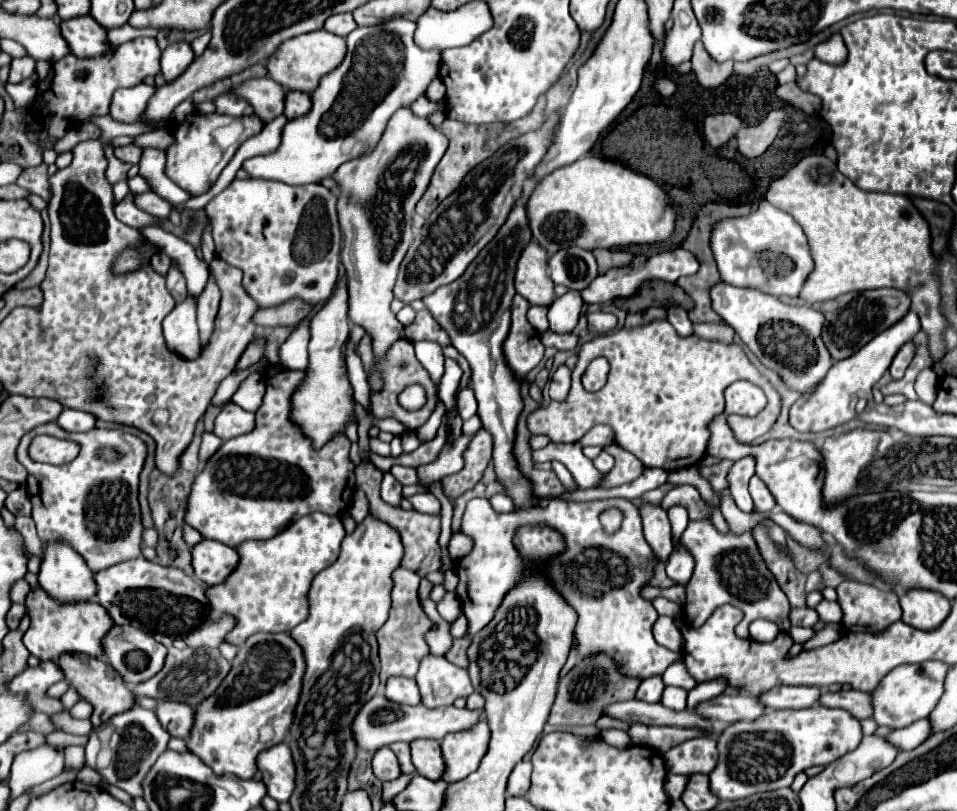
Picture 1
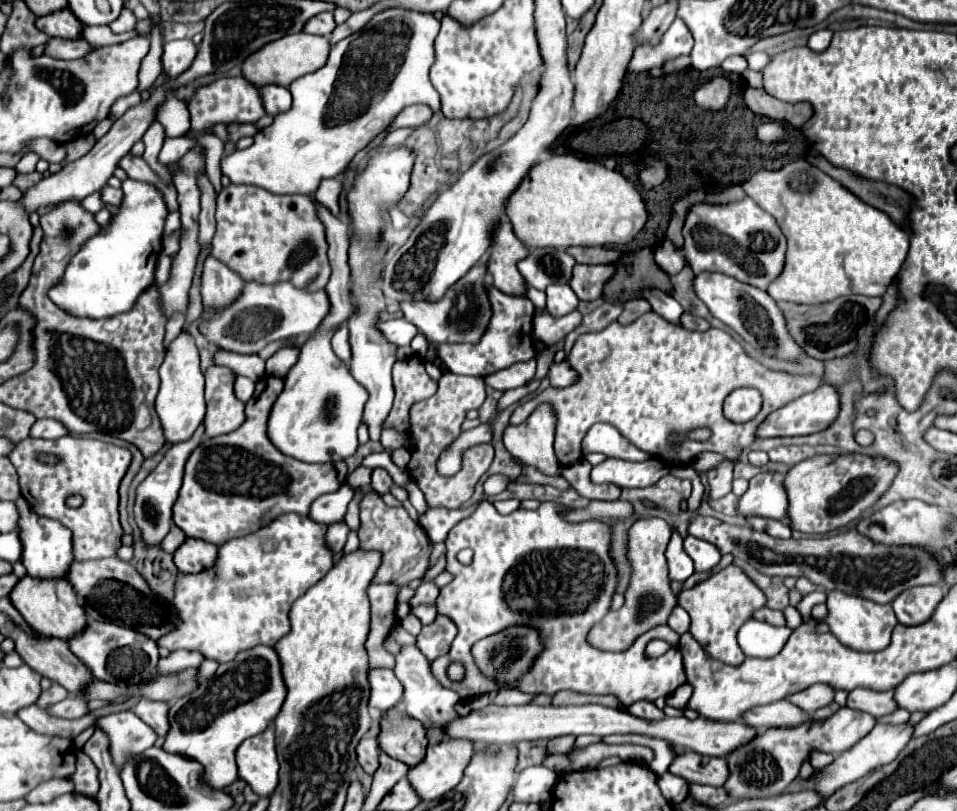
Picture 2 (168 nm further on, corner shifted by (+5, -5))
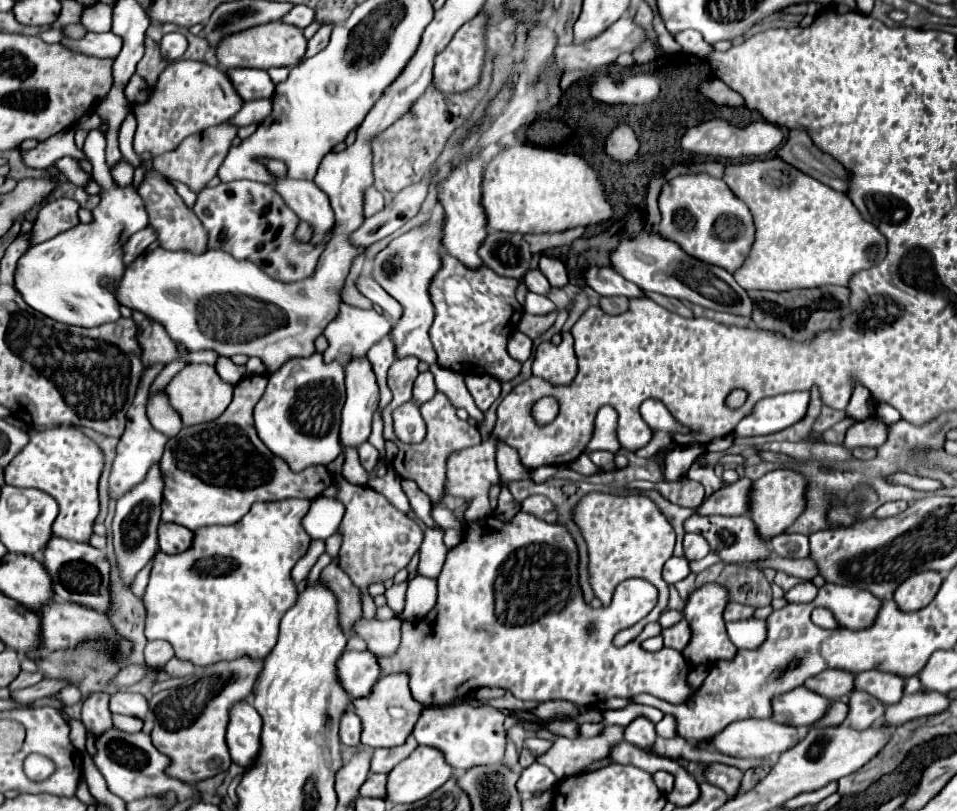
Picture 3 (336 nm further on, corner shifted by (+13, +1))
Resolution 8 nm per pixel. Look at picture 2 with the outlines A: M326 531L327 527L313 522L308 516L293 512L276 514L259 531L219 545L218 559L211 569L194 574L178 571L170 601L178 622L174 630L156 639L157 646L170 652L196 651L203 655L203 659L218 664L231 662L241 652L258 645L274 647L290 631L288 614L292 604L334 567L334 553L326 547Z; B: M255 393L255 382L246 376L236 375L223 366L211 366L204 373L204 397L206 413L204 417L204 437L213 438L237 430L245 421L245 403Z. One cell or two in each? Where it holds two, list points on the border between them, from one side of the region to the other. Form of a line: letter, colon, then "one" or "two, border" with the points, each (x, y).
A: one
B: two, border (236, 375), (232, 386), (233, 393), (244, 403)

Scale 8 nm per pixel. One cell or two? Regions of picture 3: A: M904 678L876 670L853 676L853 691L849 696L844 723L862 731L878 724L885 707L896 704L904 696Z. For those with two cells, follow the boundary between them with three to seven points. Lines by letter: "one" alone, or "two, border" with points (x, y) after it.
A: two, border (853, 690), (864, 691), (886, 706)

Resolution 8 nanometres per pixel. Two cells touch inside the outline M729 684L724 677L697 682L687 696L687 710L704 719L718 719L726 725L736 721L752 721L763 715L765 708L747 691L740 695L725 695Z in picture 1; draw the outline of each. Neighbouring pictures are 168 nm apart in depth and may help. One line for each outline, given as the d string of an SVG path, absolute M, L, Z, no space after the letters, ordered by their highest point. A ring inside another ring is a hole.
M715 677L715 679L709 679L708 681L697 682L694 688L688 692L687 710L693 710L698 703L724 694L728 686L728 681L724 677Z
M747 691L740 695L719 695L698 703L693 708L694 713L704 719L718 719L726 725L736 721L752 721L763 715L765 708L757 698Z

